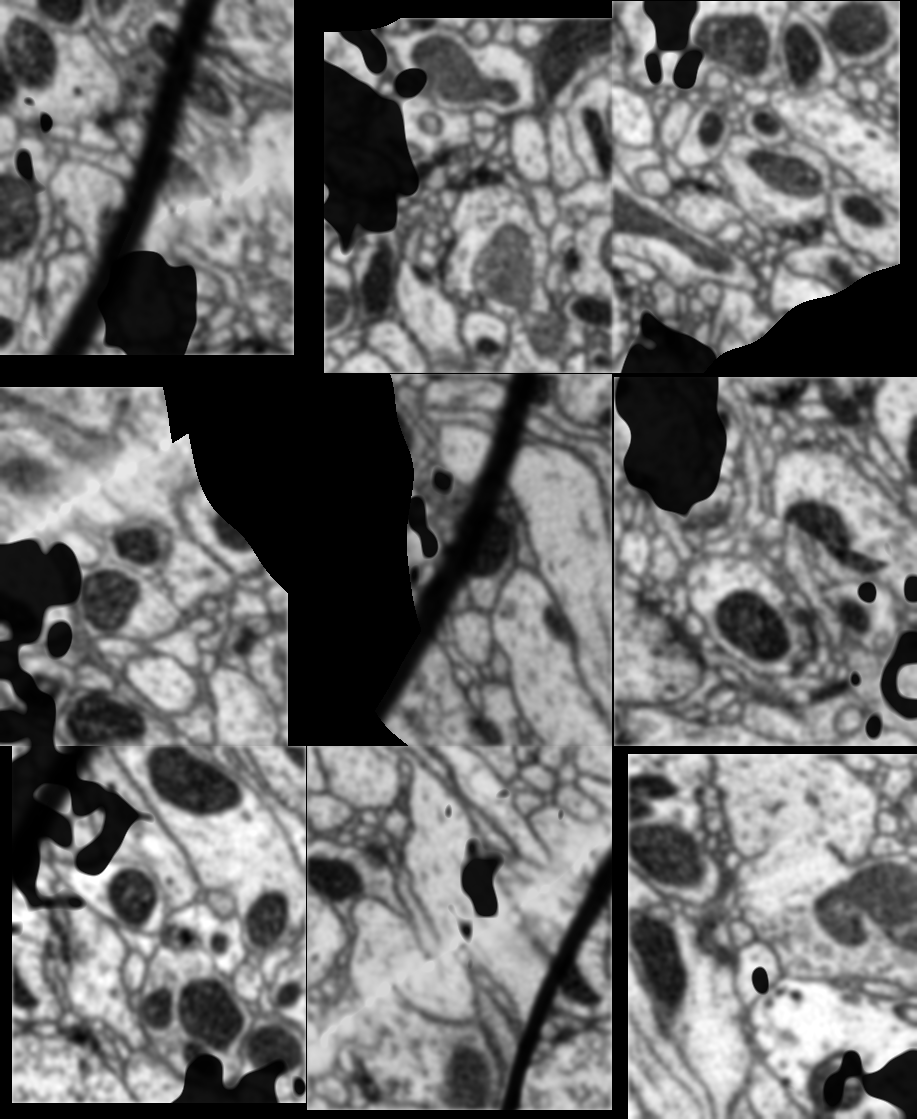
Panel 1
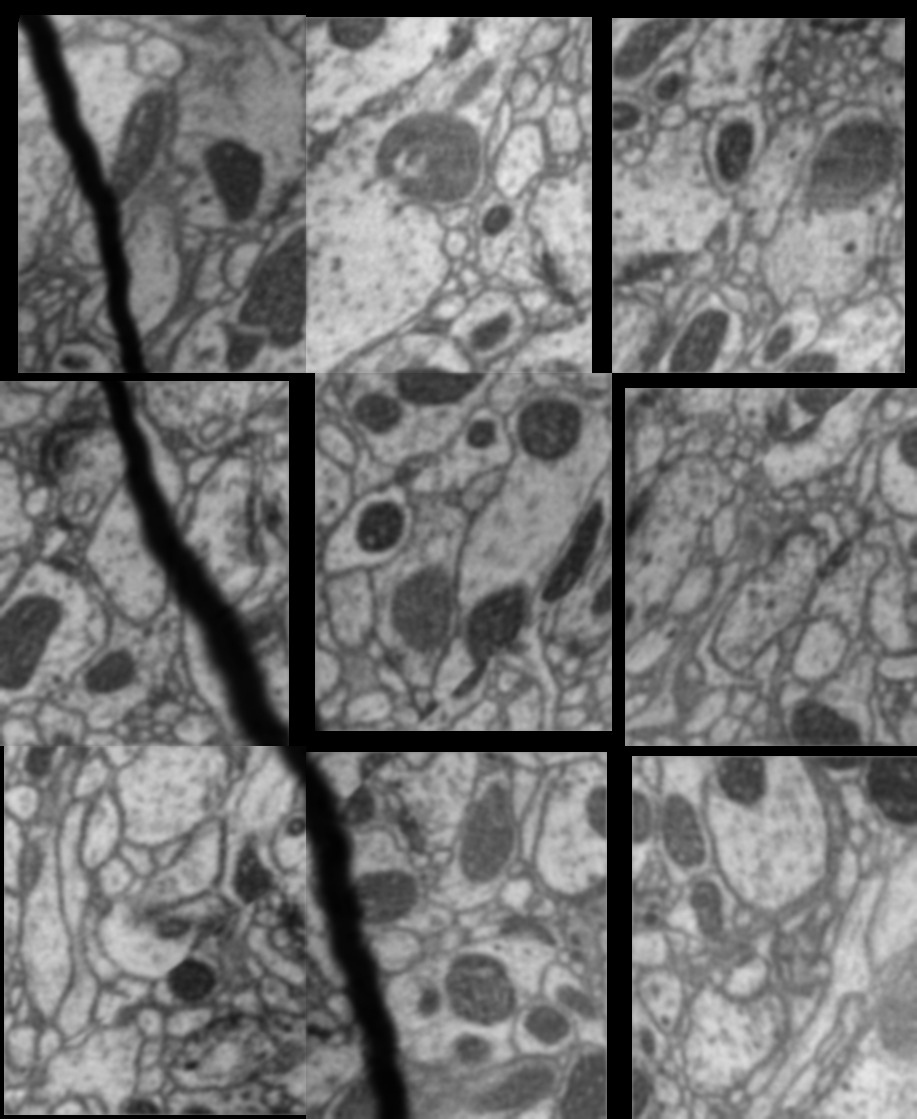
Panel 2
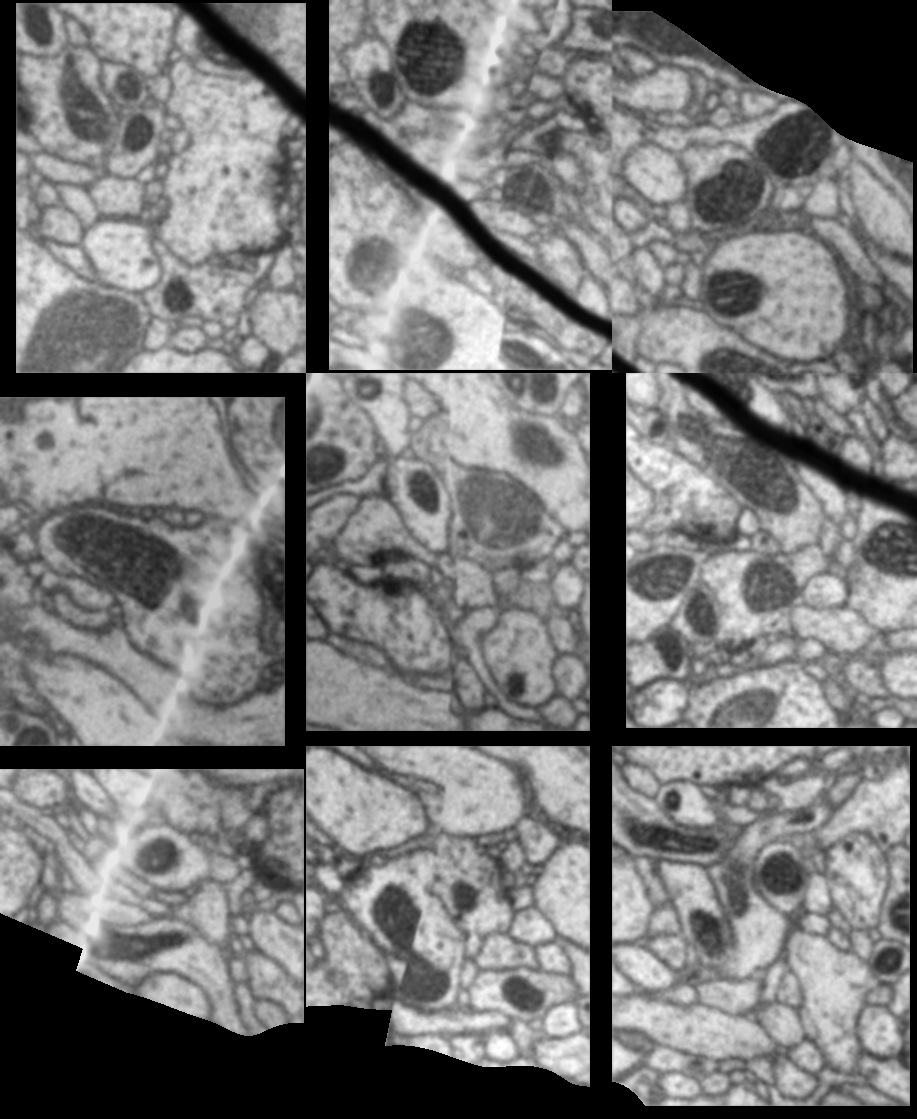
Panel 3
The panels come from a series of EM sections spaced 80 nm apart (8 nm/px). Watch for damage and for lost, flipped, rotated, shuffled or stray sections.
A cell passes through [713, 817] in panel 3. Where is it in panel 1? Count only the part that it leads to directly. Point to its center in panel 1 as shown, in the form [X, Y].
[484, 334]

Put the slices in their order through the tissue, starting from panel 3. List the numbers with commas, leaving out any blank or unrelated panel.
3, 2, 1

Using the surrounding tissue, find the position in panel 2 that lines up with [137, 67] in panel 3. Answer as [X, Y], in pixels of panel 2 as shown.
[689, 88]

